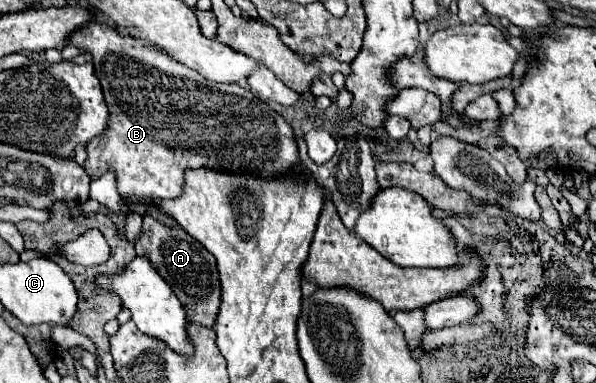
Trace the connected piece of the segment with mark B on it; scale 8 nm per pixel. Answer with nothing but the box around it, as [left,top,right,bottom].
[67,21,301,205]

